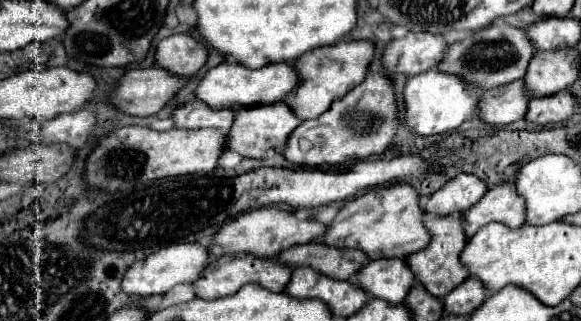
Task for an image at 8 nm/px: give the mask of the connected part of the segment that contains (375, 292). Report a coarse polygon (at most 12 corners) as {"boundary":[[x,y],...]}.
{"boundary":[[370,260],[356,286],[402,304],[414,282],[404,260]]}

